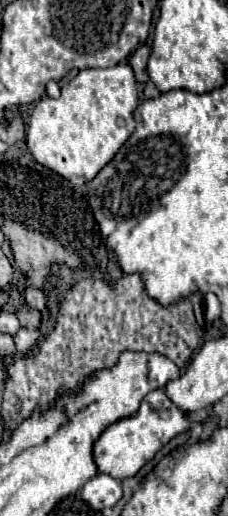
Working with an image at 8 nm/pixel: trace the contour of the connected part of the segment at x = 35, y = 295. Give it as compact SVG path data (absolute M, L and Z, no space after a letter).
M27 288L23 296L25 296L27 306L37 308L37 310L43 310L43 308L45 308L45 298L43 298L43 292L41 292L41 290L37 290L37 288Z

